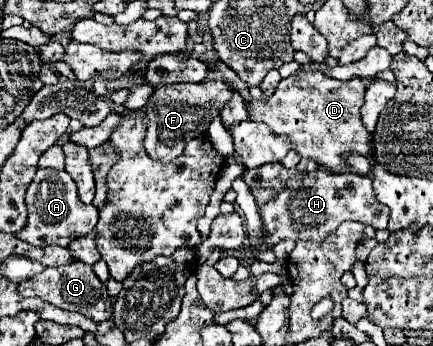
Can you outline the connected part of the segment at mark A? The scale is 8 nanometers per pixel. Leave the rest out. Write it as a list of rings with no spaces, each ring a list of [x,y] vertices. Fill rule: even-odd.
[[[58,169],[36,171],[26,191],[26,207],[28,207],[28,221],[16,233],[16,237],[34,247],[46,247],[46,245],[68,247],[72,239],[94,231],[98,221],[98,209],[94,205],[84,205],[78,199],[78,189],[74,185],[74,179],[66,171],[58,171]]]

